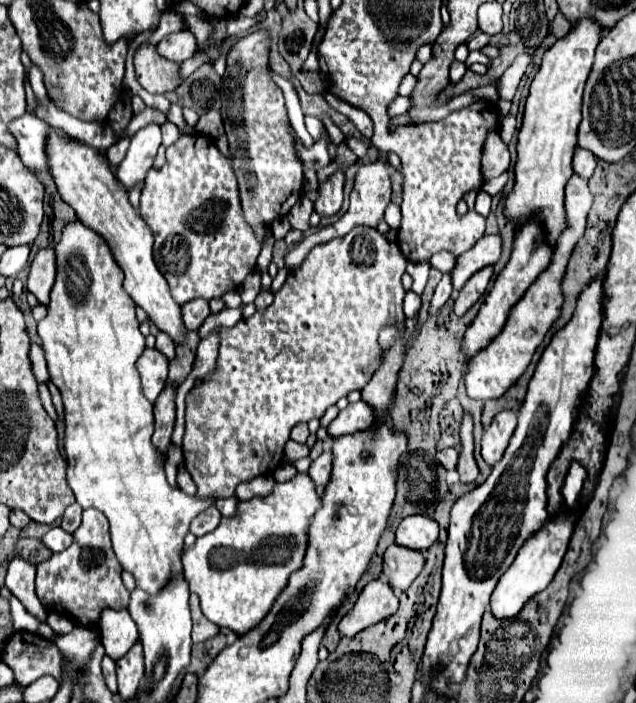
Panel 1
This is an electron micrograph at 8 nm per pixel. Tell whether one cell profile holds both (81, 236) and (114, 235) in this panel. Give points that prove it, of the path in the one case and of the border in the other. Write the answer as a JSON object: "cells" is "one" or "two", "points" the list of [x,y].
{"cells":"two","points":[[76,218],[79,218],[83,225],[90,227],[107,241],[115,261],[123,270],[123,289],[125,289]]}

